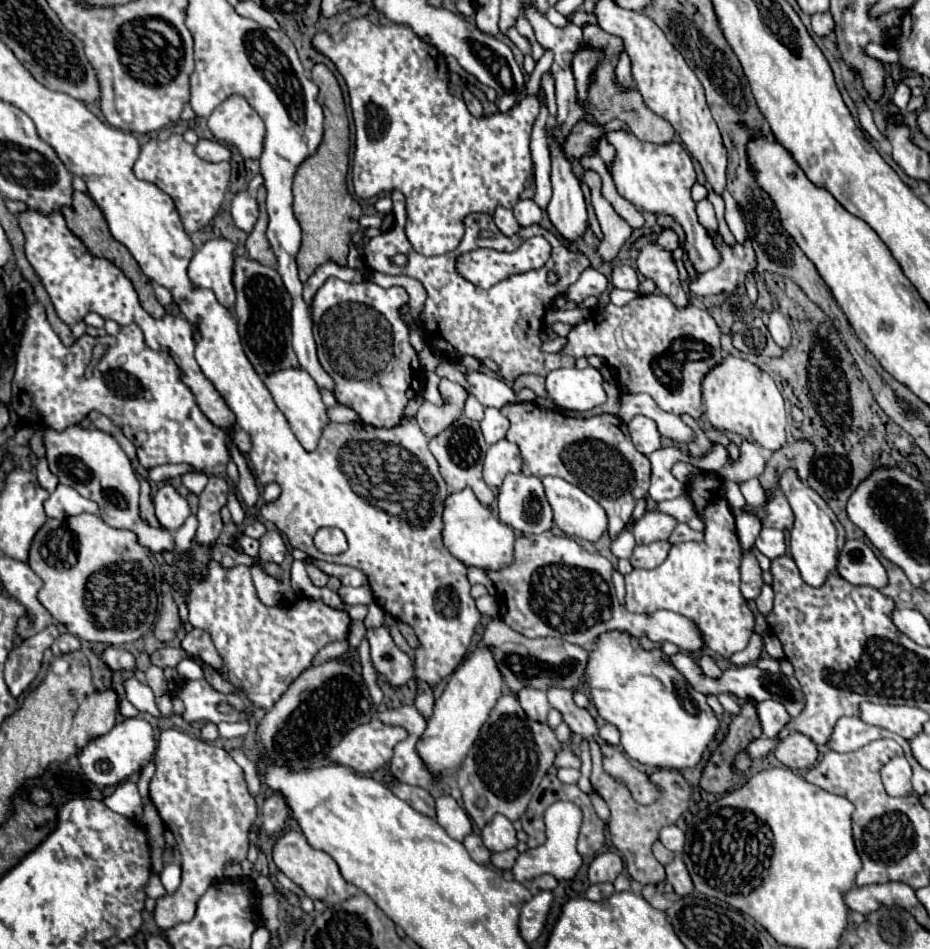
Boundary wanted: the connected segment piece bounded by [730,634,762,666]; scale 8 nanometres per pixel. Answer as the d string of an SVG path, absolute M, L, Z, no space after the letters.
M754 634L750 638L750 644L742 650L742 652L736 652L730 660L736 664L736 666L744 666L744 664L754 664L758 658L760 658L760 652L762 652L762 638L758 634Z

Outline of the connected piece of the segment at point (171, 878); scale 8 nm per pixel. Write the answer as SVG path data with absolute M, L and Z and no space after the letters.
M168 864L164 868L164 872L160 874L160 880L162 880L162 884L164 884L164 888L166 888L168 894L172 894L172 892L178 890L181 883L181 874L182 868L180 864Z

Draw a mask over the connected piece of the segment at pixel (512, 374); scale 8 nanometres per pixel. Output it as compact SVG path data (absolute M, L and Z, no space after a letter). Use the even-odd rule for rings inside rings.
M394 190L392 202L394 202L394 218L396 218L394 228L368 240L364 248L364 260L370 270L378 270L394 276L412 276L424 284L428 298L426 298L422 318L424 318L426 332L430 336L430 344L436 350L440 350L448 358L460 358L468 354L474 358L492 358L500 366L500 376L506 378L508 382L514 382L514 378L520 374L546 376L550 370L574 366L574 358L570 356L544 354L540 350L540 344L534 344L534 330L540 330L538 320L544 316L544 308L548 308L558 294L564 294L568 286L576 282L576 276L580 276L590 266L588 258L582 252L568 250L560 254L560 238L554 232L536 224L534 234L542 234L552 244L552 256L546 262L546 266L542 266L540 270L516 274L512 278L506 278L504 282L498 282L488 290L482 290L458 274L456 258L476 248L494 248L498 252L512 252L524 240L520 232L514 236L504 236L488 214L468 214L468 218L464 218L466 232L464 232L462 244L458 244L454 252L428 258L424 254L418 254L404 234L404 194ZM480 230L490 230L494 238L480 238ZM398 252L408 256L408 264L404 268L398 268L390 262L390 258ZM548 270L558 272L560 276L558 284L550 286L546 282Z

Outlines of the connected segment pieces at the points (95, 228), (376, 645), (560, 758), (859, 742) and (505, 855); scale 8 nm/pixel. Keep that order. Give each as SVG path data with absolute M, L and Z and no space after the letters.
M74 192L74 194L72 194L72 206L68 206L68 210L62 210L62 214L64 214L64 218L66 218L68 228L88 246L88 250L90 250L94 256L104 256L104 258L108 258L110 262L114 262L114 264L132 280L132 284L134 284L134 288L136 288L136 292L138 292L138 296L140 296L142 308L144 308L150 316L162 318L162 316L164 316L164 308L162 308L162 304L156 300L150 280L142 274L138 262L132 258L132 254L128 252L128 248L112 238L112 234L110 234L110 230L108 230L108 224L106 224L106 220L104 220L104 214L102 214L102 210L96 206L96 202L94 202L88 194L84 194L84 192Z
M384 626L366 630L366 638L370 640L372 664L386 678L386 684L392 688L404 688L414 678L414 668L410 658L392 642L388 630Z
M568 748L568 750L560 750L556 756L556 768L560 766L568 766L568 768L580 768L580 758Z
M852 716L852 718L840 718L836 722L836 728L826 746L836 752L852 752L878 738L892 738L892 732L864 724L860 718Z
M514 848L504 850L504 852L494 852L490 864L492 864L494 868L500 868L500 870L510 870L512 864L514 864L514 860L516 860L516 856L518 856L518 852L516 852Z

